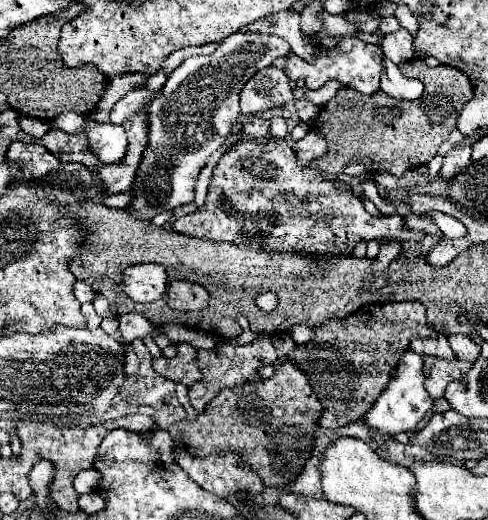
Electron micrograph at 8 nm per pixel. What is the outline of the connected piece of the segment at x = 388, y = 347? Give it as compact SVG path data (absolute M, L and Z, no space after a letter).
M416 301L372 303L372 305L360 307L360 311L354 311L352 315L348 315L344 319L330 319L330 321L314 327L312 339L304 345L296 345L287 333L281 334L283 343L280 345L280 350L285 357L276 359L274 367L282 365L284 361L294 363L308 377L312 389L316 391L316 395L322 403L322 417L318 423L322 427L342 427L350 421L364 417L372 409L372 403L388 385L392 371L396 369L400 355L410 347L410 341L414 337L430 337L430 335L436 335L436 331L428 329L426 311L424 311L422 303L416 303Z

